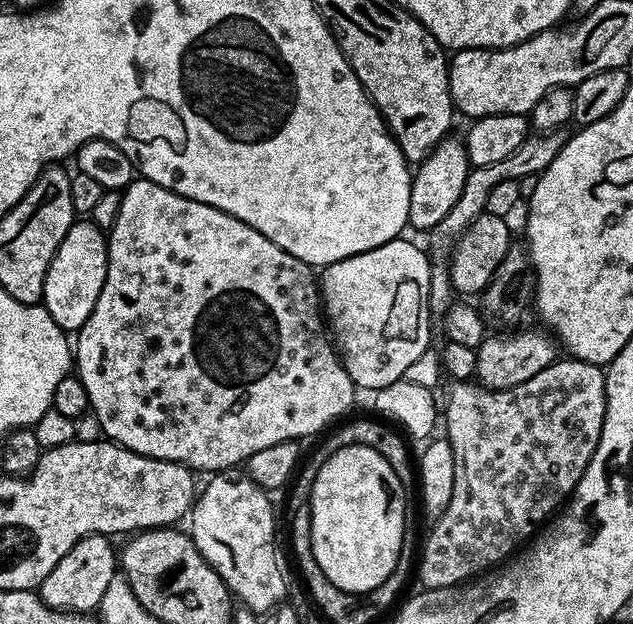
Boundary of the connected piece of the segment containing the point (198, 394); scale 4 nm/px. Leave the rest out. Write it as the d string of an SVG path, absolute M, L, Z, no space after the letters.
M142 177L132 179L131 184L121 192L121 209L107 235L105 285L101 289L101 297L97 297L97 305L93 305L93 313L89 313L89 321L85 321L74 340L73 367L88 394L90 410L93 413L95 411L95 419L110 442L120 443L125 449L141 453L145 457L184 463L195 473L218 473L235 469L246 464L253 453L269 449L269 445L303 441L306 435L318 436L324 429L344 418L342 415L354 405L357 394L356 385L343 367L325 330L321 287L311 264L293 257L293 253L285 253L281 245L273 245L269 237L245 225L245 221L237 221L237 217L213 205L181 197Z

